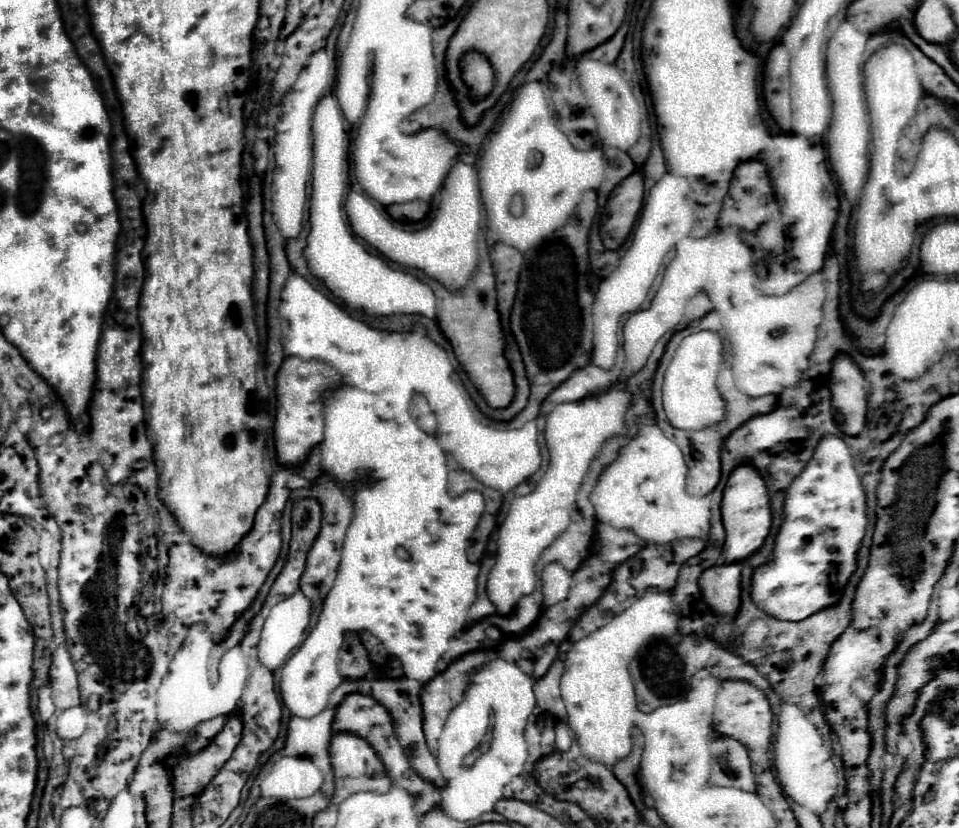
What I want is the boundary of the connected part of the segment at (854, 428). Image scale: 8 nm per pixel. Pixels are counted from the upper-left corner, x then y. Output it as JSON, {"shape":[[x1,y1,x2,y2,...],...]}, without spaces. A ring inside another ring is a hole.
{"shape":[[839,353,833,359,831,391,833,407,843,415,839,419,841,431,845,435,859,435,865,427,869,383,865,381,857,363,847,353]]}

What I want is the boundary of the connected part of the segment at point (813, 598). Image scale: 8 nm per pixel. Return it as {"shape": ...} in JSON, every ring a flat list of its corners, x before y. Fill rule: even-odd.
{"shape":[[825,435,819,439,813,457,809,459,801,475,797,475,797,479,793,479,793,483,787,489,783,513,785,519,775,537,773,561,753,571,751,599,759,609,763,609,765,613,777,619,801,621,821,611,821,607,837,603,837,585,845,585,853,575,853,571,857,569,855,553,865,535,865,525,867,525,865,493,861,487,861,479,853,467,851,451,841,437]]}

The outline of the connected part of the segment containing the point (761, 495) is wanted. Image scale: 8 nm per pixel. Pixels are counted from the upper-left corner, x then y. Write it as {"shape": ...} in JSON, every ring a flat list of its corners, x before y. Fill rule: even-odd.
{"shape":[[751,463,737,465,723,489,723,501,721,501,721,517,725,527,725,543,723,543,723,555,727,563,741,561,755,553,771,529,771,509,769,509,769,495,767,485,761,473]]}

